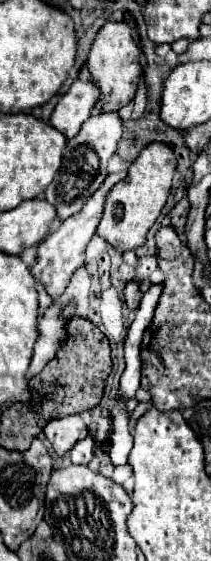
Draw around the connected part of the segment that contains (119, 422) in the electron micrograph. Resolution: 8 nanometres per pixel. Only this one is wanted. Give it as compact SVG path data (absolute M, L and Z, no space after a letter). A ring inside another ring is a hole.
M118 399L112 405L112 433L110 433L110 461L112 465L126 465L130 449L132 449L132 435L128 431L128 411L126 401L118 403Z

